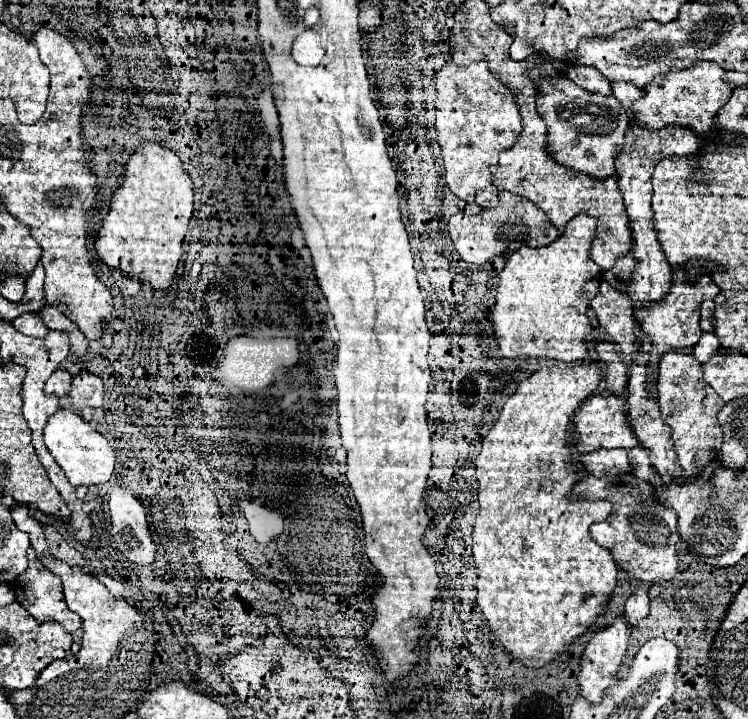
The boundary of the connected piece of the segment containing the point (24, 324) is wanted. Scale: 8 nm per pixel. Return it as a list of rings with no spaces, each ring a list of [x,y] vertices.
[[[22,314],[22,316],[18,316],[14,322],[12,322],[22,334],[26,334],[26,336],[38,336],[38,338],[44,338],[46,336],[46,332],[48,332],[48,328],[44,326],[44,322],[38,318],[38,316],[34,316],[34,314]]]

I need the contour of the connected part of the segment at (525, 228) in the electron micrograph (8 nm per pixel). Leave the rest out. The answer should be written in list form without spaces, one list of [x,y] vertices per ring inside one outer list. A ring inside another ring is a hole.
[[[500,192],[500,204],[496,208],[486,208],[476,216],[458,213],[448,219],[446,228],[448,240],[454,240],[460,258],[482,266],[496,254],[510,256],[522,244],[538,246],[536,240],[544,242],[544,238],[548,238],[548,216],[538,206],[532,206],[532,202],[526,198],[516,198],[508,192]]]

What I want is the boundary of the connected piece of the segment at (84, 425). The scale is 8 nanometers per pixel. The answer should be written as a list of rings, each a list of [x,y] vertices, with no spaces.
[[[62,408],[56,410],[56,414],[52,414],[52,418],[48,418],[46,422],[44,442],[72,486],[96,486],[110,480],[116,464],[114,450],[110,448],[106,438],[98,430],[90,428],[90,424],[78,414]]]

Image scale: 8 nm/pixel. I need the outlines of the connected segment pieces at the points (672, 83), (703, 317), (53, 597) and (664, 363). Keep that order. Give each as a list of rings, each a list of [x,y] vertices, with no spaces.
[[[700,62],[680,72],[668,72],[656,76],[646,88],[644,96],[636,102],[632,102],[630,110],[636,116],[636,122],[648,126],[648,128],[662,128],[668,124],[686,126],[694,132],[706,132],[714,128],[714,116],[728,102],[732,96],[732,86],[724,82],[726,70],[716,66],[716,62]]]
[[[706,300],[700,308],[700,326],[702,330],[708,330],[708,332],[714,332],[716,326],[714,326],[714,300]]]
[[[34,548],[28,550],[28,570],[20,574],[18,586],[14,586],[16,600],[40,622],[60,622],[68,632],[80,628],[78,614],[70,612],[64,596],[62,582],[36,558]]]
[[[674,352],[664,354],[658,366],[658,404],[664,422],[672,428],[672,446],[680,458],[684,478],[690,478],[698,474],[700,466],[712,462],[720,454],[724,432],[720,430],[718,412],[724,408],[724,400],[712,390],[712,386],[704,382],[702,364],[698,360],[694,360],[692,356],[672,354]]]

